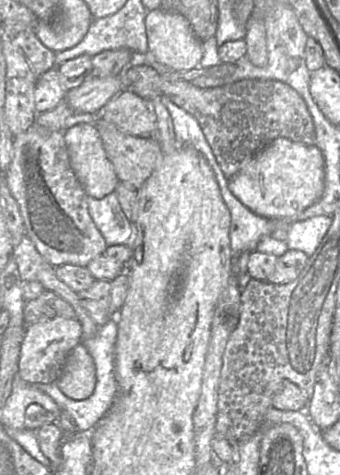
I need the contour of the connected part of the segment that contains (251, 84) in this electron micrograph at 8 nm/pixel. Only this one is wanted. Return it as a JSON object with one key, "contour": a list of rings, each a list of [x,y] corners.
{"contour":[[[143,63],[127,66],[121,79],[125,89],[144,100],[167,97],[194,116],[228,180],[277,138],[315,145],[315,127],[306,103],[283,82],[245,79],[214,88],[198,88],[188,81],[169,81]]]}

